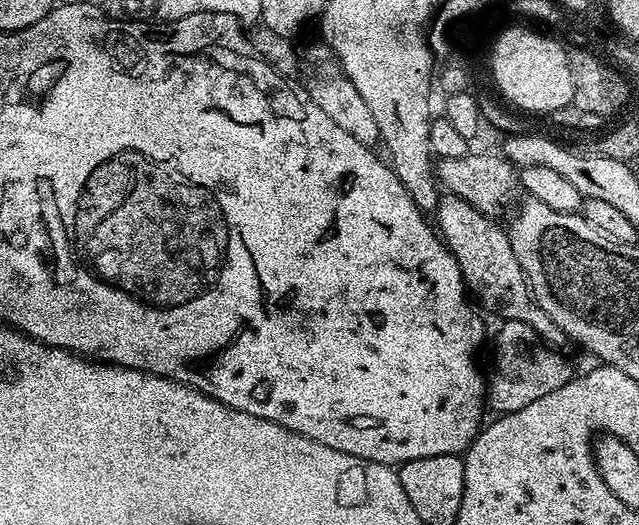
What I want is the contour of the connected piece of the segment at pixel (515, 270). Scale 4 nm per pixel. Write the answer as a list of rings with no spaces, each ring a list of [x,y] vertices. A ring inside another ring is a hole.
[[[444,194],[436,206],[434,220],[444,245],[452,251],[452,256],[462,270],[465,289],[475,299],[476,296],[480,299],[479,307],[485,313],[493,312],[500,316],[501,321],[526,322],[526,326],[534,329],[547,344],[557,350],[569,343],[567,334],[558,330],[558,326],[550,322],[550,314],[546,314],[546,310],[536,304],[536,299],[528,290],[528,279],[524,276],[522,266],[518,266],[518,258],[514,258],[508,233],[496,225],[497,221],[493,217],[474,210],[474,206],[462,198]]]

